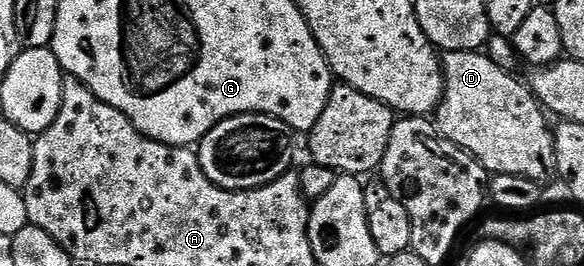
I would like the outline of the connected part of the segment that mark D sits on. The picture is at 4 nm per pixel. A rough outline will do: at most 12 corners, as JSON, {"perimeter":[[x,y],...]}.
{"perimeter":[[484,51],[443,54],[441,137],[489,174],[547,182],[556,139]]}

